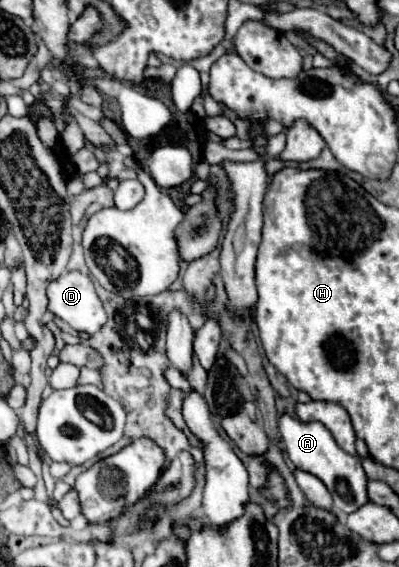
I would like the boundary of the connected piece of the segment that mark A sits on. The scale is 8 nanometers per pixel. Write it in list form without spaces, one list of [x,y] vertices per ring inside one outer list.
[[[283,415],[279,417],[279,433],[281,441],[285,445],[285,451],[289,459],[295,463],[297,469],[309,471],[315,477],[319,477],[329,493],[333,495],[333,507],[335,513],[343,513],[347,509],[359,509],[365,503],[369,503],[367,495],[367,475],[361,467],[361,461],[349,453],[345,453],[333,439],[333,435],[321,425],[321,423],[299,423],[295,417]]]

